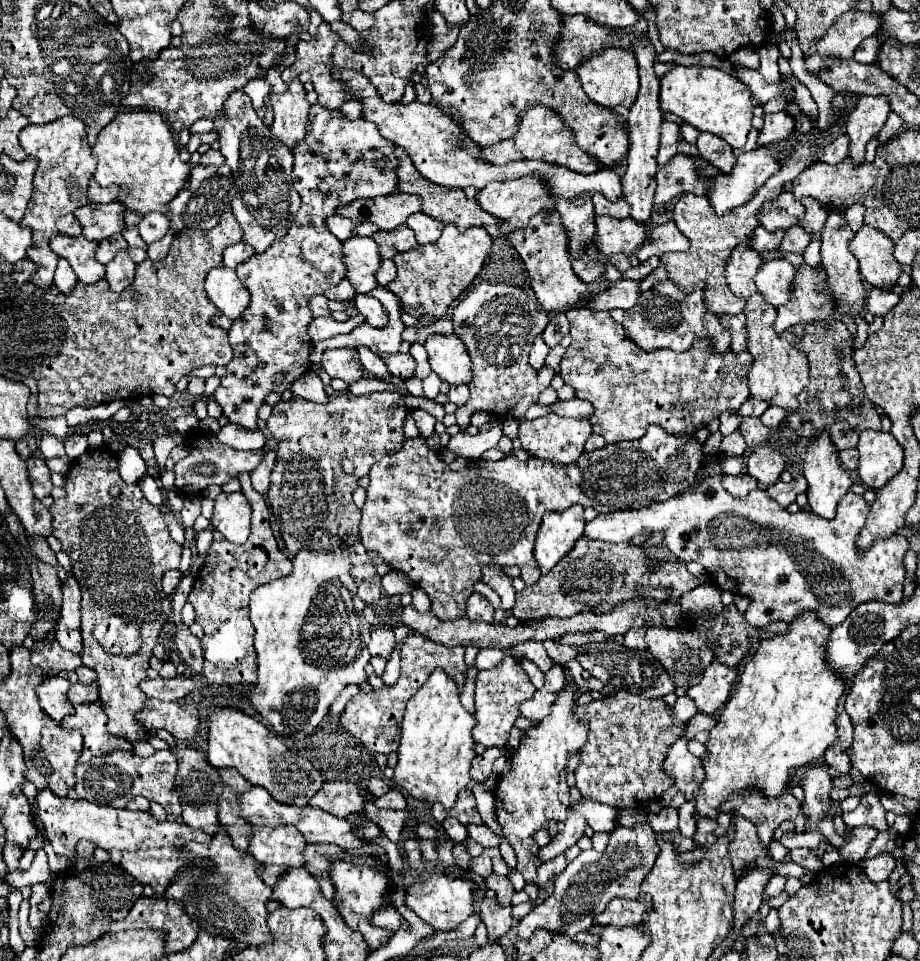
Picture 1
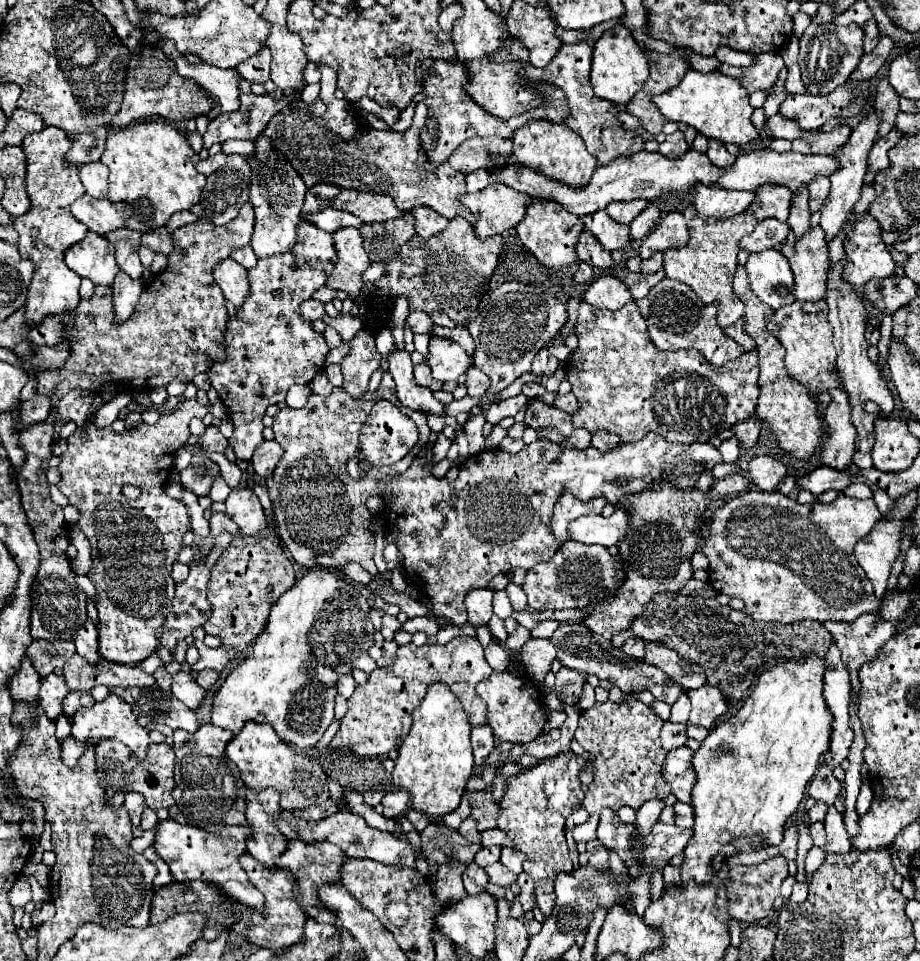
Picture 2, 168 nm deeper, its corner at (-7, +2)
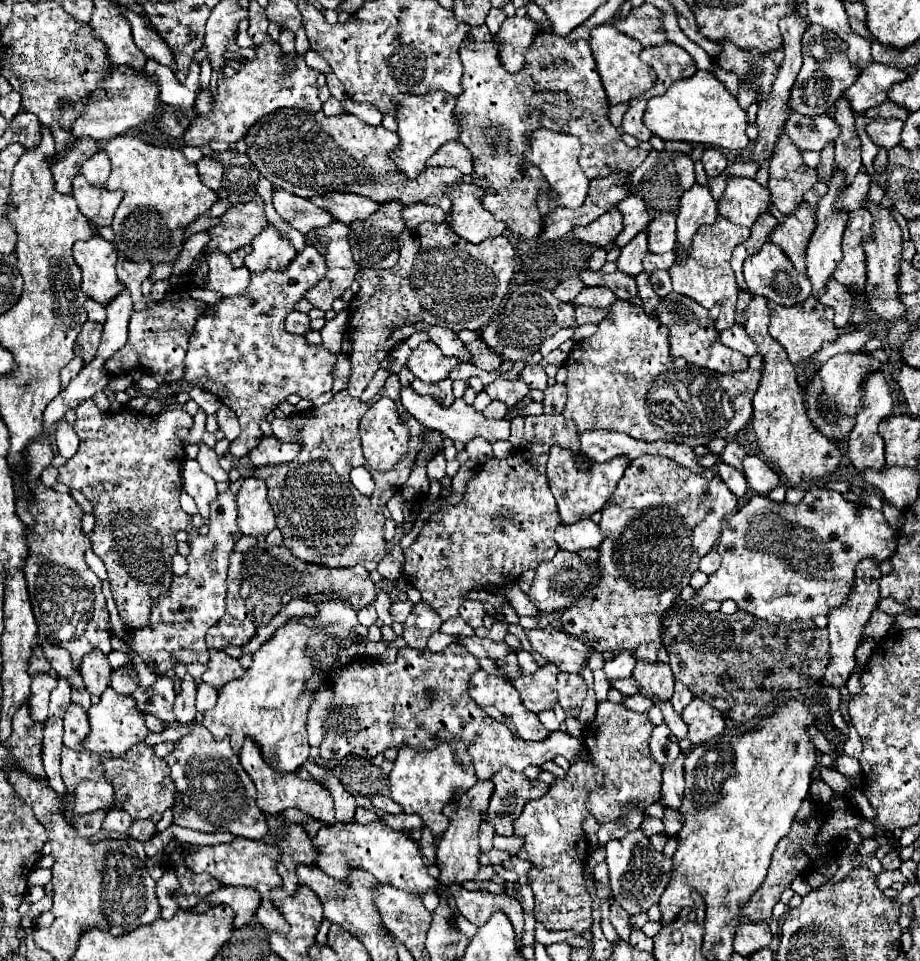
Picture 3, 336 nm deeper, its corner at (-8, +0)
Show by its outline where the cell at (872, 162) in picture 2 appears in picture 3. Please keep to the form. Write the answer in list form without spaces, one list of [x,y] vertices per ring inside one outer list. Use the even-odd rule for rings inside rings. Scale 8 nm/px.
[[[861,169],[853,183],[843,191],[843,195],[839,195],[839,209],[847,209],[847,211],[855,211],[863,205],[867,193],[869,193],[869,183],[871,183],[871,175]]]

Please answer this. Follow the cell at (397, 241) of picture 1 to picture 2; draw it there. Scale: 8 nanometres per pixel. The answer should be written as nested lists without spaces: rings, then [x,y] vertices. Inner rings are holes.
[[[404,213],[400,219],[388,219],[386,223],[364,223],[358,231],[370,261],[378,263],[390,263],[396,249],[416,235],[412,213]]]

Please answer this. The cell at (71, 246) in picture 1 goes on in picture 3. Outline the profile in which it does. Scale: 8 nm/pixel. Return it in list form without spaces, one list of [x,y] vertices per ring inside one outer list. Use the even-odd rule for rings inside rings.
[[[93,235],[89,241],[77,241],[73,245],[73,257],[83,273],[81,289],[85,295],[107,305],[125,289],[115,273],[117,251],[103,237]]]

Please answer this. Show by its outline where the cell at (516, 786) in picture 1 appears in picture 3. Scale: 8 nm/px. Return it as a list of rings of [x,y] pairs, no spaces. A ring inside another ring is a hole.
[[[581,760],[571,765],[566,777],[551,783],[543,797],[527,801],[519,817],[513,821],[515,835],[523,839],[523,849],[517,857],[527,859],[533,865],[527,877],[535,895],[535,919],[541,921],[547,931],[573,929],[575,933],[585,933],[593,925],[591,897],[585,891],[583,881],[589,843],[581,823],[589,815],[585,809],[587,795],[602,784],[601,771],[592,763]]]

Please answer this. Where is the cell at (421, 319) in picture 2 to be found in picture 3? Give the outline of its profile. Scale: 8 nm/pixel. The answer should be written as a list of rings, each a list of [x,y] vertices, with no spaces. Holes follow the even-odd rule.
[[[431,325],[427,327],[427,333],[431,337],[431,341],[435,341],[435,345],[445,353],[445,355],[453,355],[459,357],[463,363],[469,361],[469,353],[465,349],[465,345],[459,341],[457,333],[451,329],[443,329],[439,325]]]

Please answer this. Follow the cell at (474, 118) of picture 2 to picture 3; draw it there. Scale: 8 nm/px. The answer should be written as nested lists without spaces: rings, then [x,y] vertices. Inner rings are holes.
[[[443,91],[437,93],[425,93],[425,95],[403,95],[395,97],[395,103],[401,103],[401,115],[397,119],[399,123],[399,139],[401,147],[395,153],[395,165],[399,165],[399,171],[403,171],[407,177],[415,179],[419,173],[427,169],[427,159],[433,157],[441,145],[447,141],[457,141],[459,137],[459,121],[453,113],[455,97]]]

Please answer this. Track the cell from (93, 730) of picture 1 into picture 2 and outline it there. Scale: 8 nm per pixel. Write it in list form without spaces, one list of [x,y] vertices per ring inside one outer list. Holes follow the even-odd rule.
[[[110,693],[102,703],[92,705],[90,709],[80,707],[76,711],[76,715],[72,717],[72,737],[76,741],[90,741],[90,743],[96,743],[96,741],[102,741],[102,739],[118,739],[124,745],[128,745],[134,751],[134,755],[138,755],[138,759],[146,757],[148,731],[142,725],[138,725],[136,717],[130,711],[130,705],[114,693]]]

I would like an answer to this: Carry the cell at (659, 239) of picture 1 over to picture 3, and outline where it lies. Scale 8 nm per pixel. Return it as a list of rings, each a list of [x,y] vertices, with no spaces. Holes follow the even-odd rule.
[[[663,213],[655,217],[649,227],[649,251],[651,253],[665,253],[673,251],[677,245],[677,235],[675,235],[675,215],[673,213]]]

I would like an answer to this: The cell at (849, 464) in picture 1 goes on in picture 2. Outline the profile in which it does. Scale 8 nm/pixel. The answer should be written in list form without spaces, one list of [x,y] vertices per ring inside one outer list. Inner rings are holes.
[[[844,259],[828,273],[828,291],[826,291],[826,303],[830,307],[828,313],[828,321],[834,327],[834,347],[838,351],[838,359],[836,359],[836,367],[840,371],[842,377],[842,385],[848,391],[848,399],[850,399],[850,407],[852,407],[852,425],[858,431],[856,443],[858,449],[854,451],[854,465],[860,469],[870,469],[872,467],[872,447],[874,447],[874,419],[878,419],[878,415],[864,411],[864,403],[872,401],[878,405],[878,413],[880,415],[890,415],[894,409],[894,397],[888,389],[888,381],[882,377],[882,371],[878,369],[876,363],[872,363],[868,359],[868,341],[866,341],[866,325],[868,325],[868,303],[860,297],[860,293],[848,285],[842,279],[842,267],[844,267]]]

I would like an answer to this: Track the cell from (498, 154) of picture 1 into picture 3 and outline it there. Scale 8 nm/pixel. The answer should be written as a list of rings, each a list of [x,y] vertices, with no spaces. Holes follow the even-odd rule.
[[[451,141],[443,145],[443,149],[439,149],[439,153],[435,153],[435,157],[431,157],[431,161],[427,163],[431,167],[441,165],[441,167],[455,167],[461,173],[473,173],[473,157],[469,149],[459,141]]]

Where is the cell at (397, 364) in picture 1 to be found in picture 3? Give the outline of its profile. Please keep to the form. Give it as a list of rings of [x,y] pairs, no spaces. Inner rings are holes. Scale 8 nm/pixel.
[[[415,379],[411,383],[411,387],[419,393],[419,395],[433,395],[439,401],[443,401],[445,405],[451,405],[453,401],[453,393],[451,393],[451,379],[441,381],[441,383],[425,383],[421,379]]]

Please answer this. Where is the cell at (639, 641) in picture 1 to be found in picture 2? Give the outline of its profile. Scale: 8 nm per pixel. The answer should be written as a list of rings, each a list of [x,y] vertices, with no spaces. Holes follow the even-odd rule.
[[[630,637],[626,639],[626,643],[622,645],[622,651],[632,657],[632,659],[642,659],[644,657],[644,641],[638,637]]]

